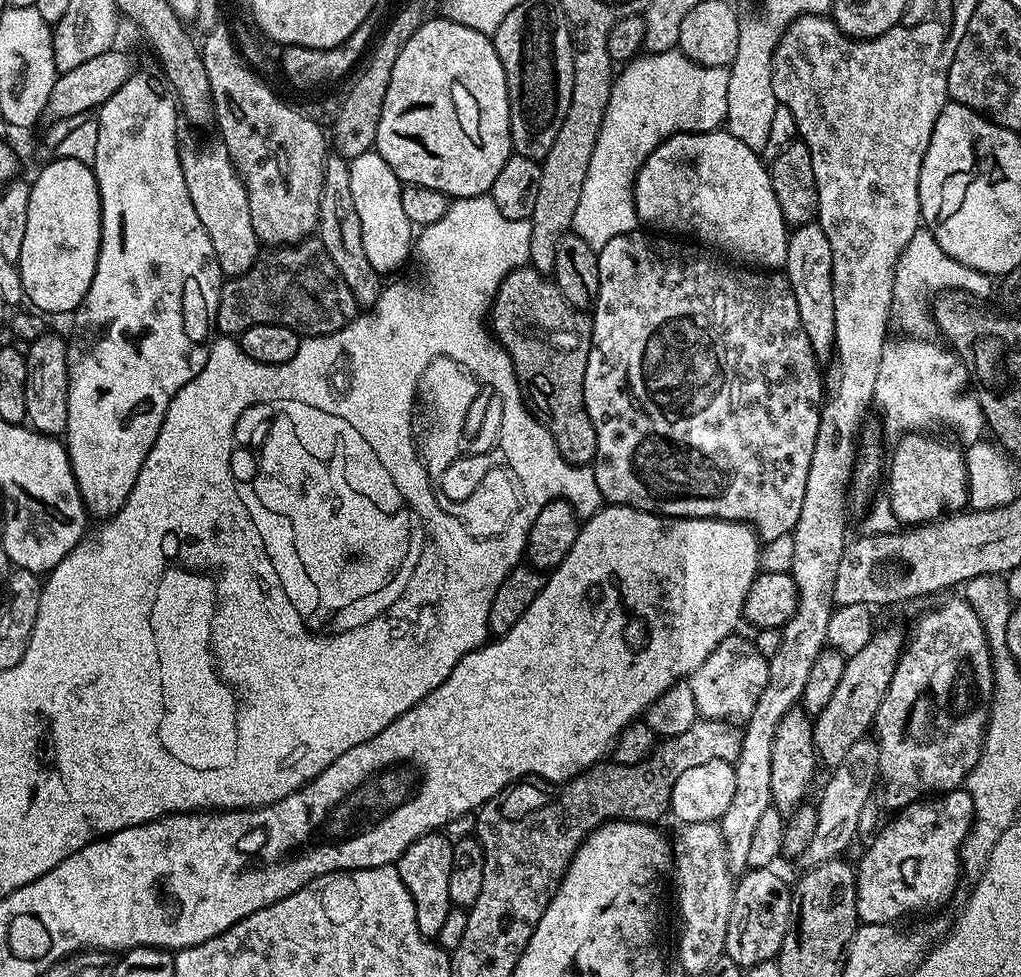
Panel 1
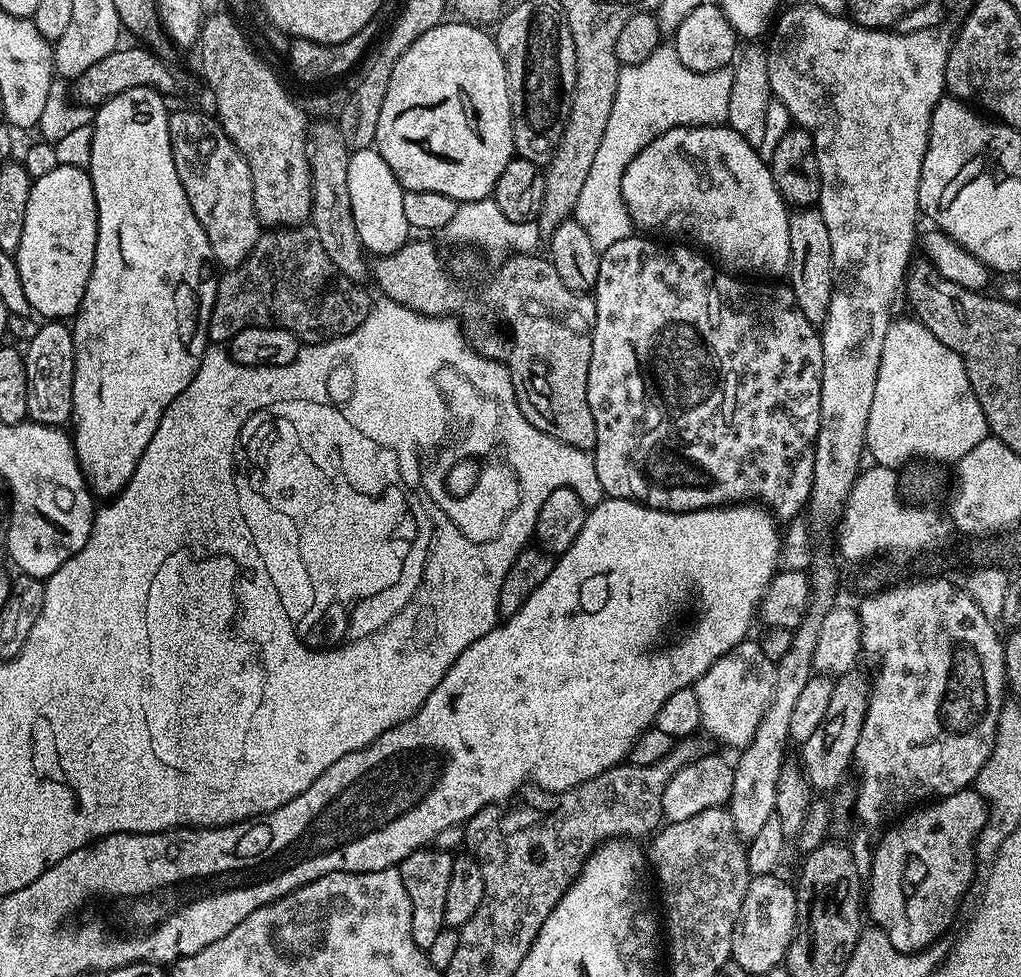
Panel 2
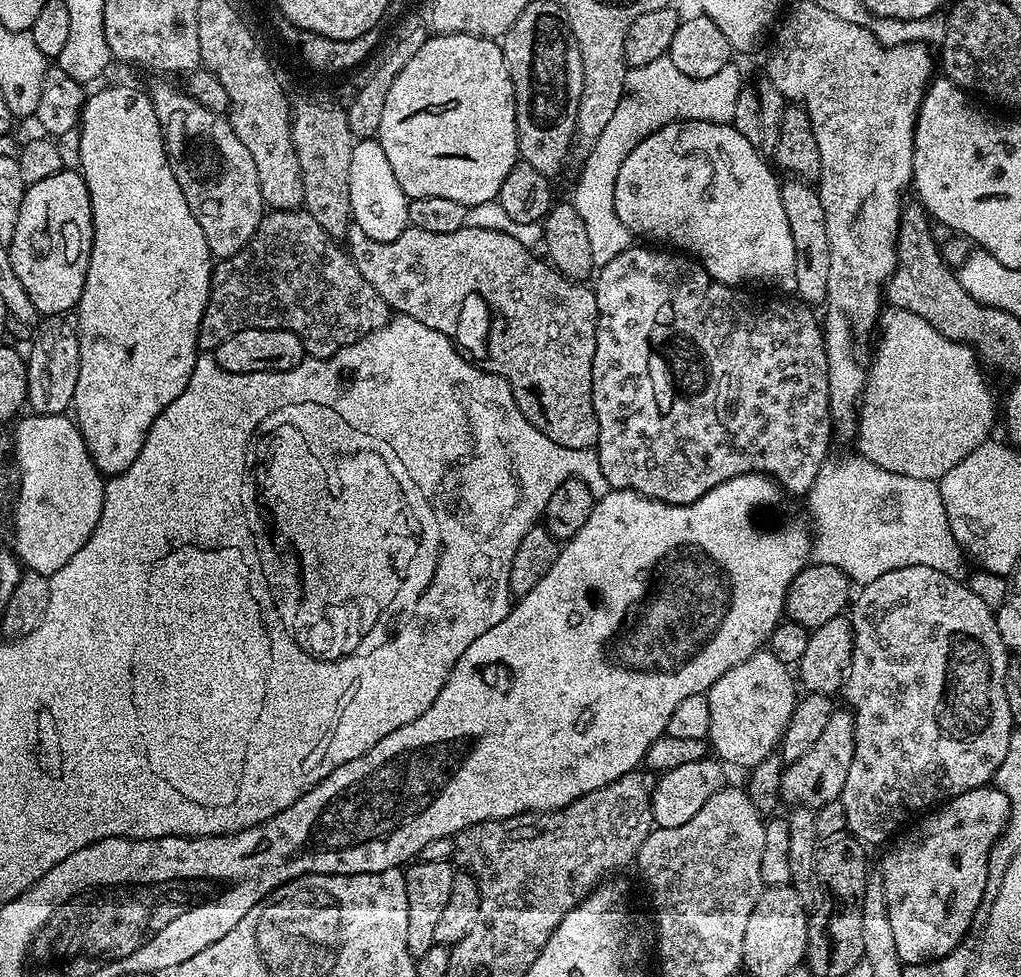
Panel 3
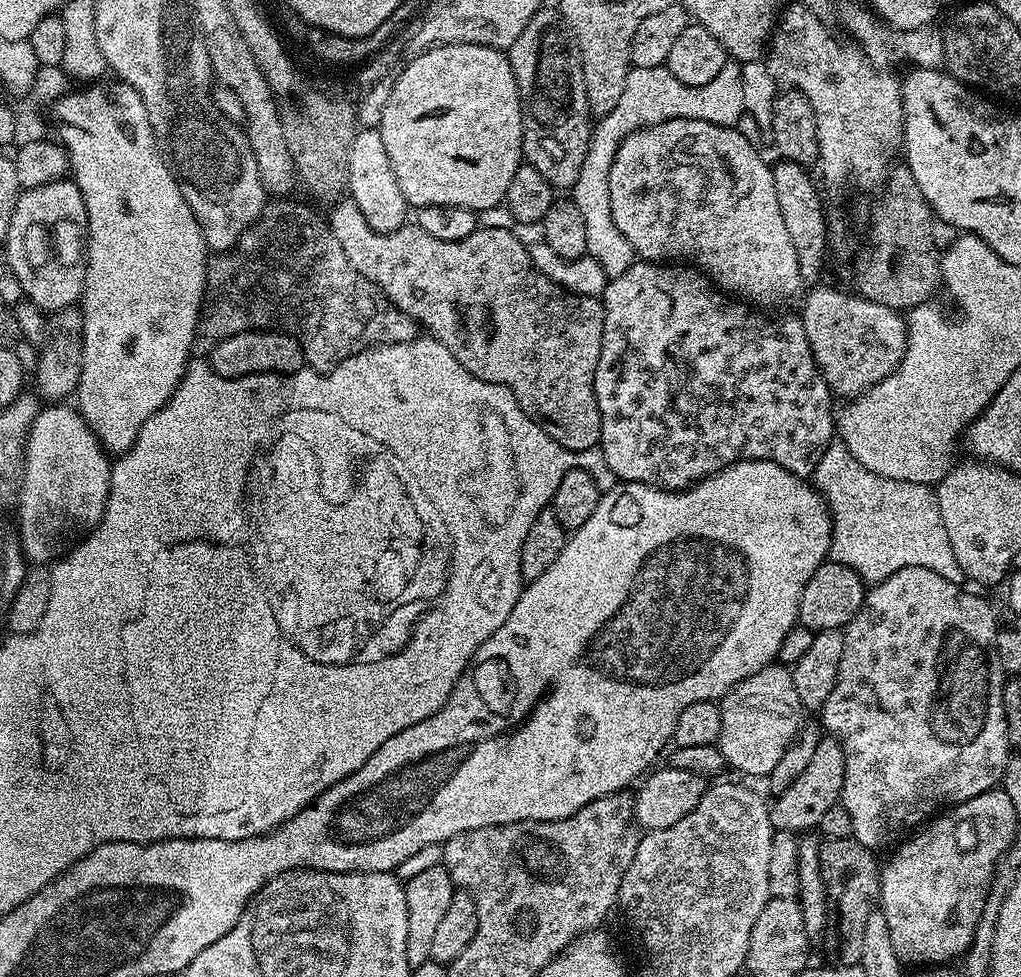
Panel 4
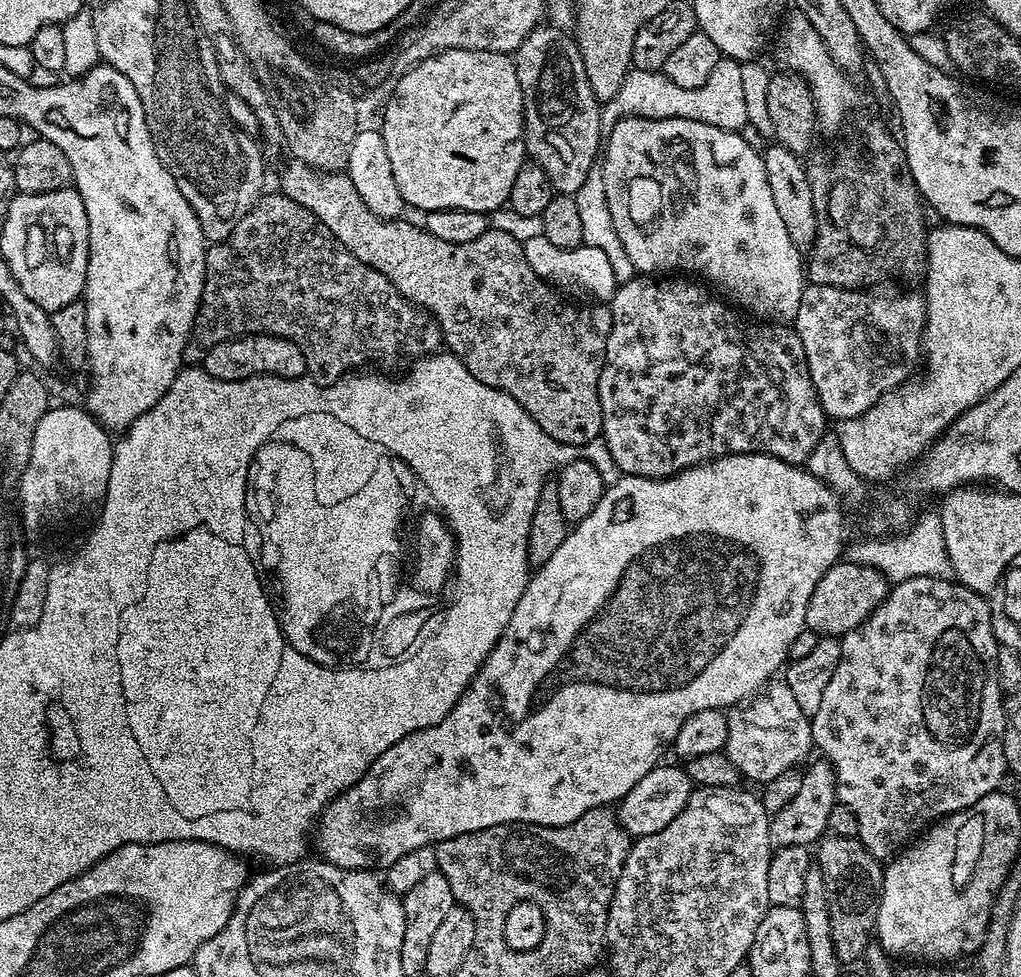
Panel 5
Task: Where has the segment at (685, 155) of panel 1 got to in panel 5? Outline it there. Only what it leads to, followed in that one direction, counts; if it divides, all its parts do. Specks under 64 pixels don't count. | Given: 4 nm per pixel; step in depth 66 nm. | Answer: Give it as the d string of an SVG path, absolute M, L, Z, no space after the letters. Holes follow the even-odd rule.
M624 116L607 131L606 143L602 148L602 171L604 173L604 189L606 190L606 206L610 206L610 218L614 218L614 230L618 230L618 238L622 241L622 246L626 246L626 254L629 255L630 262L634 262L637 273L691 274L709 285L717 284L721 288L719 291L733 305L739 306L745 313L753 312L753 314L748 314L761 321L795 321L798 306L802 302L802 294L806 287L806 264L802 259L801 249L796 248L790 234L786 234L786 225L782 223L778 209L774 207L774 198L770 195L770 182L766 182L766 166L763 155L756 152L754 146L750 146L750 142L741 138L739 131L710 126L706 122L694 122L686 118L647 120L641 116Z

